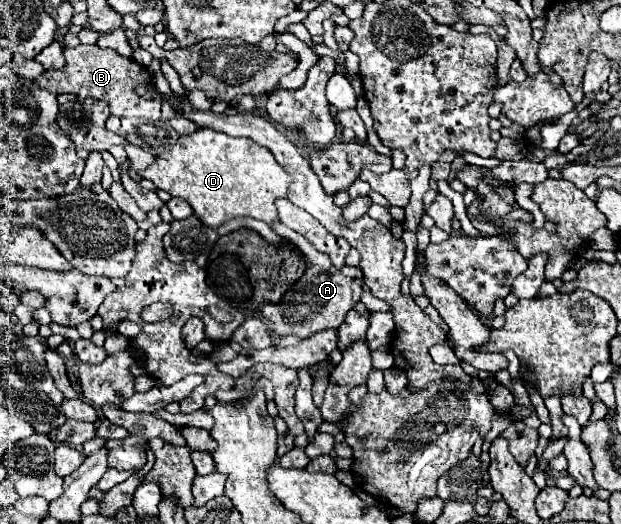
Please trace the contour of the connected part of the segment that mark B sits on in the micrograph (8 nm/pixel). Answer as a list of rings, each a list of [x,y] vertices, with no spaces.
[[[80,44],[76,48],[64,48],[64,56],[66,56],[66,66],[62,70],[44,72],[40,78],[36,78],[38,88],[44,88],[54,94],[68,92],[68,94],[76,94],[78,98],[104,100],[114,116],[136,118],[140,122],[152,122],[152,124],[160,122],[160,106],[162,106],[160,94],[154,90],[152,100],[144,100],[142,96],[136,96],[136,86],[140,84],[152,86],[152,74],[146,66],[138,64],[132,58],[120,56],[110,48],[86,46],[86,44]]]

